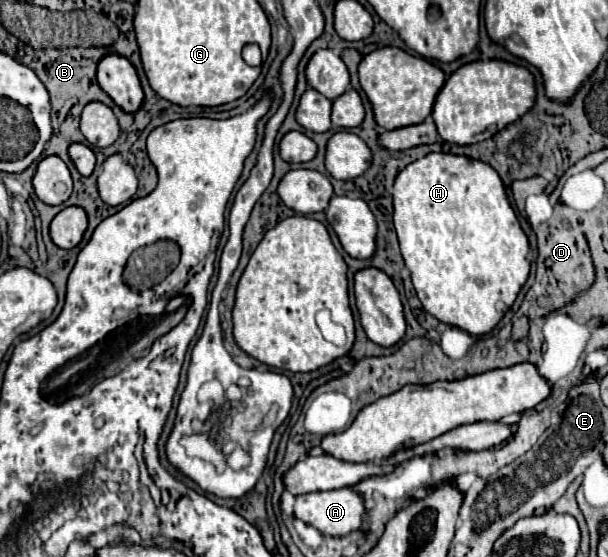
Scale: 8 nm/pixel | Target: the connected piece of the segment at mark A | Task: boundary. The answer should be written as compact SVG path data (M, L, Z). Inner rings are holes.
M343 487L333 491L297 495L293 513L303 523L317 527L317 531L323 535L339 537L361 527L365 505L357 491Z

